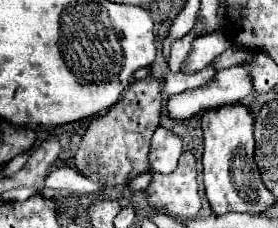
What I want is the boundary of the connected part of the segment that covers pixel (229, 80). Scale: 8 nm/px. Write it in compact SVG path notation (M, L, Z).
M232 66L220 70L210 82L196 90L170 96L166 102L166 110L170 120L184 122L200 112L208 112L226 104L236 104L242 98L248 98L250 94L254 94L254 88L248 76L248 68Z

